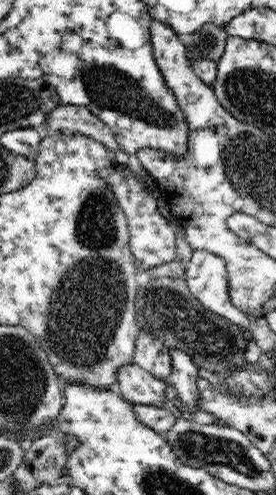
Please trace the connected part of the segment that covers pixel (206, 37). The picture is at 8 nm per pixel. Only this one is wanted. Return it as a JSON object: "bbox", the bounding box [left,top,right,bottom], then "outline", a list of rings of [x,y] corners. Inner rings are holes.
{"bbox":[179,23,229,63],"outline":[[[206,23],[196,33],[179,35],[186,46],[186,57],[189,63],[196,57],[214,60],[217,62],[224,53],[224,48],[229,38],[224,26]]]}

